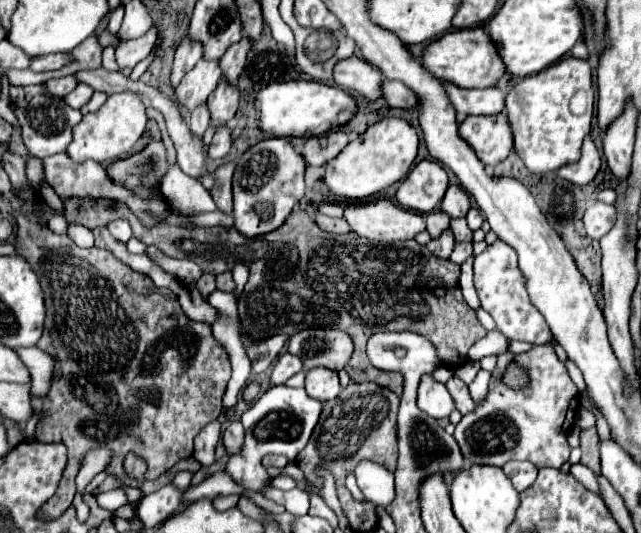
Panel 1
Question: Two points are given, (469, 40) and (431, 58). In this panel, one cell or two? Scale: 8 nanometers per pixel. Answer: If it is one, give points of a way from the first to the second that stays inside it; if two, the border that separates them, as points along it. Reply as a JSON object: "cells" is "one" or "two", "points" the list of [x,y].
{"cells":"one","points":[[450,53]]}

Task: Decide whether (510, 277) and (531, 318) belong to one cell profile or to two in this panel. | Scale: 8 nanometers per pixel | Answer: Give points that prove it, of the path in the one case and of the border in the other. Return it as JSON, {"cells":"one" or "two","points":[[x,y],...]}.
{"cells":"one","points":[[509,302],[523,327],[531,319]]}

